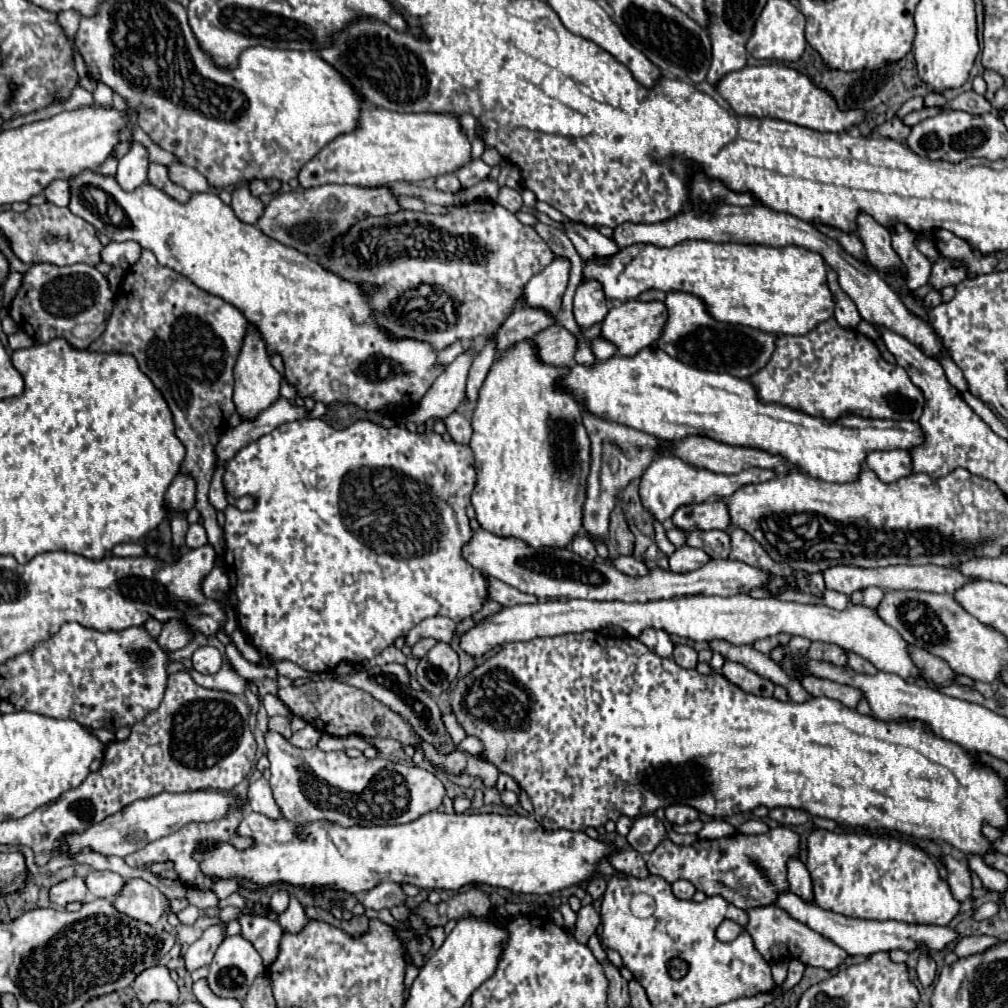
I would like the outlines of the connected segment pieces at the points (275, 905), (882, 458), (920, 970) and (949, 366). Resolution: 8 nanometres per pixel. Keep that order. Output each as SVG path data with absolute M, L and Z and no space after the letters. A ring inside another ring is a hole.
M278 891L278 893L274 893L272 895L272 901L270 901L270 909L274 911L274 913L284 913L286 909L288 909L288 901L290 901L290 897L288 897L288 893L286 891Z
M874 451L868 455L866 465L870 465L884 483L896 483L912 475L912 457L908 451Z
M922 953L922 955L920 955L916 973L918 973L918 979L920 979L922 987L928 989L928 987L932 985L934 977L936 977L936 963L934 963L934 959L932 959L928 953Z
M942 357L940 359L940 363L942 363L942 367L944 367L944 371L946 371L946 377L948 377L948 381L960 391L960 393L964 393L968 387L966 387L966 379L964 379L964 375L962 375L962 371L956 367L956 363L952 361L952 359L948 359L948 357Z

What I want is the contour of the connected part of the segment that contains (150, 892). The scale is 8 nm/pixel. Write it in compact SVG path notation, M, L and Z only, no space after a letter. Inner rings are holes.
M128 879L122 893L114 901L114 907L132 919L144 923L158 923L168 911L180 913L188 905L186 899L168 899L158 887L144 879Z

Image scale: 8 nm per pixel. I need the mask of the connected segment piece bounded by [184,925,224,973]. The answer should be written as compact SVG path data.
M210 927L204 931L204 935L192 943L188 947L188 951L184 953L184 965L186 965L186 971L194 971L194 969L200 969L200 967L208 967L212 963L212 957L216 953L216 947L220 945L224 937L224 927Z

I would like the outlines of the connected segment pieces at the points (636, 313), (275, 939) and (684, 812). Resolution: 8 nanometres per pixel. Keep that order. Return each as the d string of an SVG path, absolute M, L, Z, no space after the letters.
M630 299L608 311L608 315L602 323L602 337L612 341L618 347L620 355L632 357L632 355L640 353L644 347L652 347L660 339L666 321L668 321L668 309L662 301L642 303L638 299Z
M240 915L238 923L242 927L240 935L256 947L264 961L264 967L270 967L276 961L276 955L280 953L280 939L284 935L278 921L270 921L266 917Z
M670 805L666 809L666 819L672 825L684 825L688 821L698 819L698 811L694 807L690 807L690 805Z

